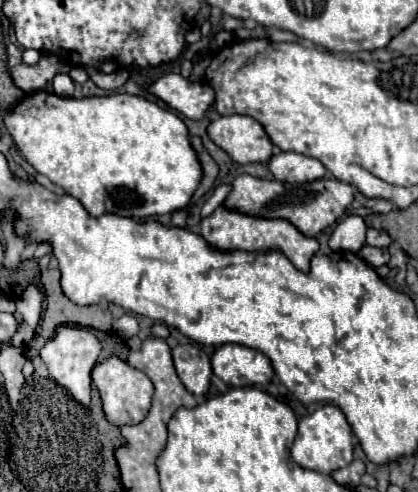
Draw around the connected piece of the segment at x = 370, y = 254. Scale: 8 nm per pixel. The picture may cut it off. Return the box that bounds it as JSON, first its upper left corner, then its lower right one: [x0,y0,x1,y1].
[359,246,389,268]

